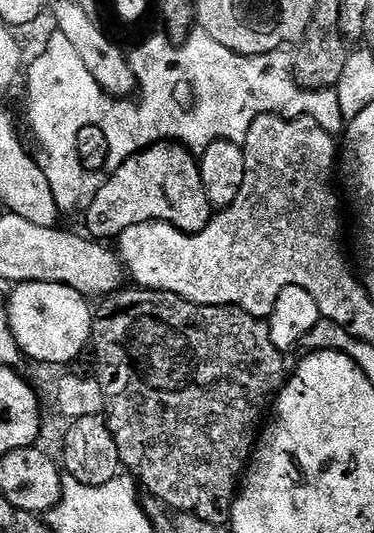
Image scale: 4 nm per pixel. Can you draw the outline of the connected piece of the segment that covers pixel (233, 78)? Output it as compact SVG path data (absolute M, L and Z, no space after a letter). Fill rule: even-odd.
M198 28L192 29L187 41L182 44L172 42L166 36L151 38L144 46L137 47L129 54L131 71L135 74L137 83L137 98L140 98L138 106L131 102L135 100L120 100L107 94L97 84L97 80L93 80L89 68L85 68L85 63L81 56L77 56L73 44L69 44L63 34L52 34L47 42L47 50L41 51L32 62L30 59L25 70L27 126L43 153L38 155L37 161L45 172L45 180L49 180L49 188L53 188L53 200L57 200L60 211L64 213L77 209L79 197L83 194L85 173L78 158L75 141L81 128L86 126L100 126L108 137L109 150L105 166L108 173L156 142L178 142L192 152L201 152L209 148L209 144L221 140L242 143L253 120L257 120L257 116L262 114L279 114L282 118L312 118L332 136L344 133L345 119L341 112L341 100L337 100L335 89L303 89L295 79L295 59L290 53L287 55L286 49L274 50L268 54L238 54L225 48L225 44L217 44L213 36Z

